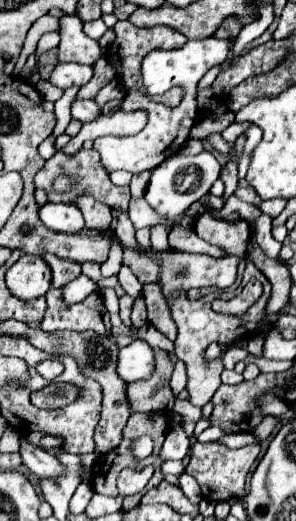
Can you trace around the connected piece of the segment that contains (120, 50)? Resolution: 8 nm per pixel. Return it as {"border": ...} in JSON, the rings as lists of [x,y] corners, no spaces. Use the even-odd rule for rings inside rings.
{"border":[[[119,20],[115,26],[113,26],[117,38],[115,42],[109,46],[107,50],[107,56],[109,56],[109,62],[115,66],[117,70],[117,76],[119,80],[123,82],[123,88],[125,90],[137,90],[141,92],[143,88],[139,86],[139,66],[141,66],[141,58],[145,54],[149,54],[149,50],[171,50],[171,48],[179,48],[187,42],[187,38],[173,30],[173,28],[165,28],[165,26],[153,26],[153,28],[137,28],[135,24],[129,24],[127,20]]]}

